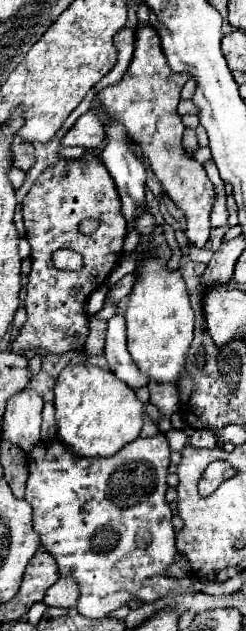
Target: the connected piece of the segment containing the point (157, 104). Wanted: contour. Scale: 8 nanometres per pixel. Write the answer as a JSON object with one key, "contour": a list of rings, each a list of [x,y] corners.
{"contour":[[[150,25],[136,29],[136,49],[130,67],[126,69],[120,83],[106,87],[98,93],[98,103],[92,111],[100,115],[100,105],[116,119],[122,121],[132,141],[136,141],[142,153],[150,159],[154,175],[164,185],[166,195],[186,213],[186,237],[194,247],[204,247],[210,237],[210,209],[214,203],[214,187],[204,171],[204,167],[192,157],[184,155],[182,133],[184,125],[176,113],[180,101],[180,91],[190,75],[174,75],[160,47],[158,31]]]}

